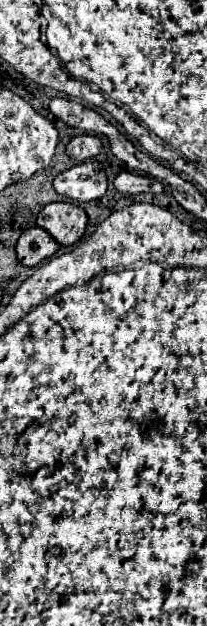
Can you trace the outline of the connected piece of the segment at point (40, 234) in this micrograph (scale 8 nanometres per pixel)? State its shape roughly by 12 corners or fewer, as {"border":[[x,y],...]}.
{"border":[[28,228],[16,244],[18,260],[36,266],[60,244],[42,228]]}

